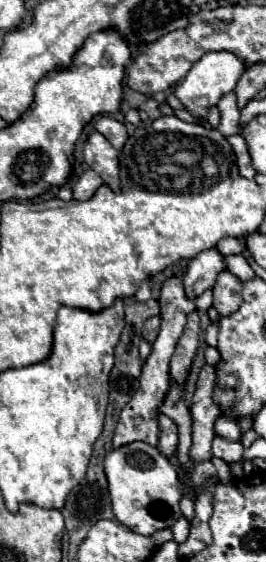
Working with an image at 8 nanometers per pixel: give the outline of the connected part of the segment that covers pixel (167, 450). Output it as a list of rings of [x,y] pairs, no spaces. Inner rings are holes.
[[[160,415],[158,427],[160,427],[158,449],[160,449],[164,455],[172,455],[172,453],[176,451],[176,445],[178,445],[178,425],[176,425],[170,417]]]

